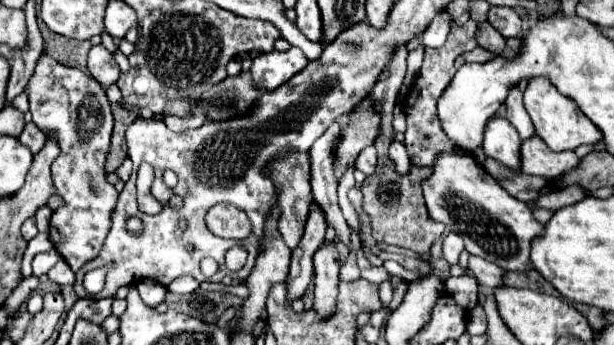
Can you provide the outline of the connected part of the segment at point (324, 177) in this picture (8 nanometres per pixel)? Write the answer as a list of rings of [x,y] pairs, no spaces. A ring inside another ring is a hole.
[[[339,124],[327,128],[327,132],[311,146],[311,188],[315,202],[323,208],[327,224],[337,230],[341,242],[349,244],[349,226],[337,204],[337,180],[333,176],[333,158],[339,140]]]

